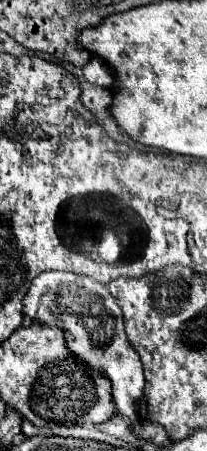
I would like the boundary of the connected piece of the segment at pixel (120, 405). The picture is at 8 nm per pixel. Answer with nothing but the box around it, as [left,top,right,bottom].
[23,271,145,423]

